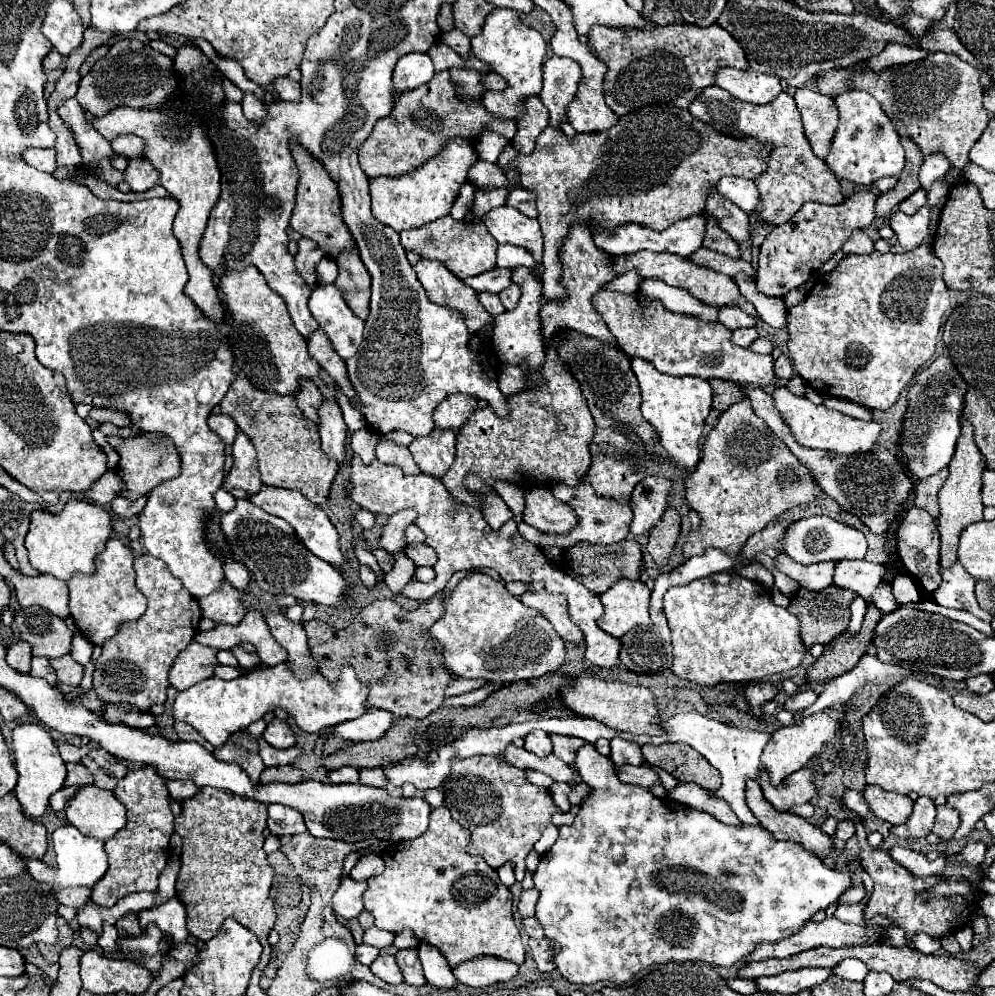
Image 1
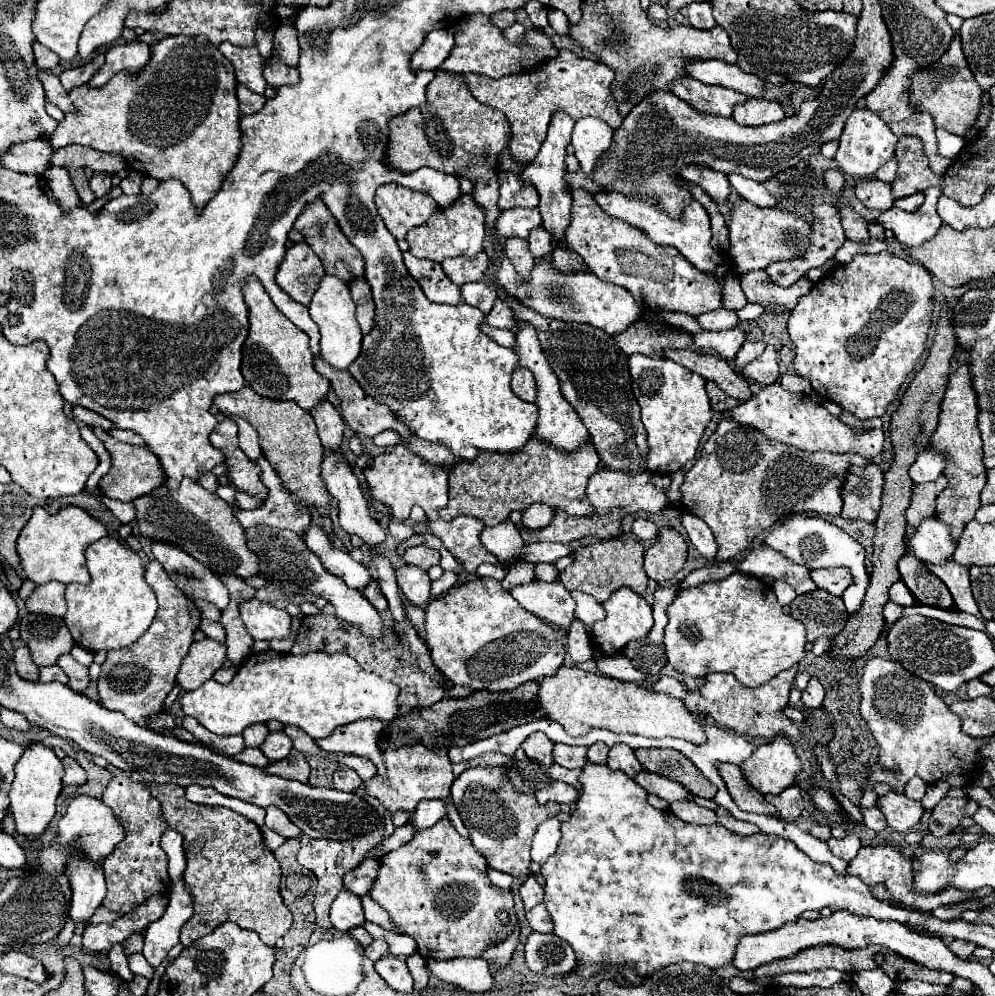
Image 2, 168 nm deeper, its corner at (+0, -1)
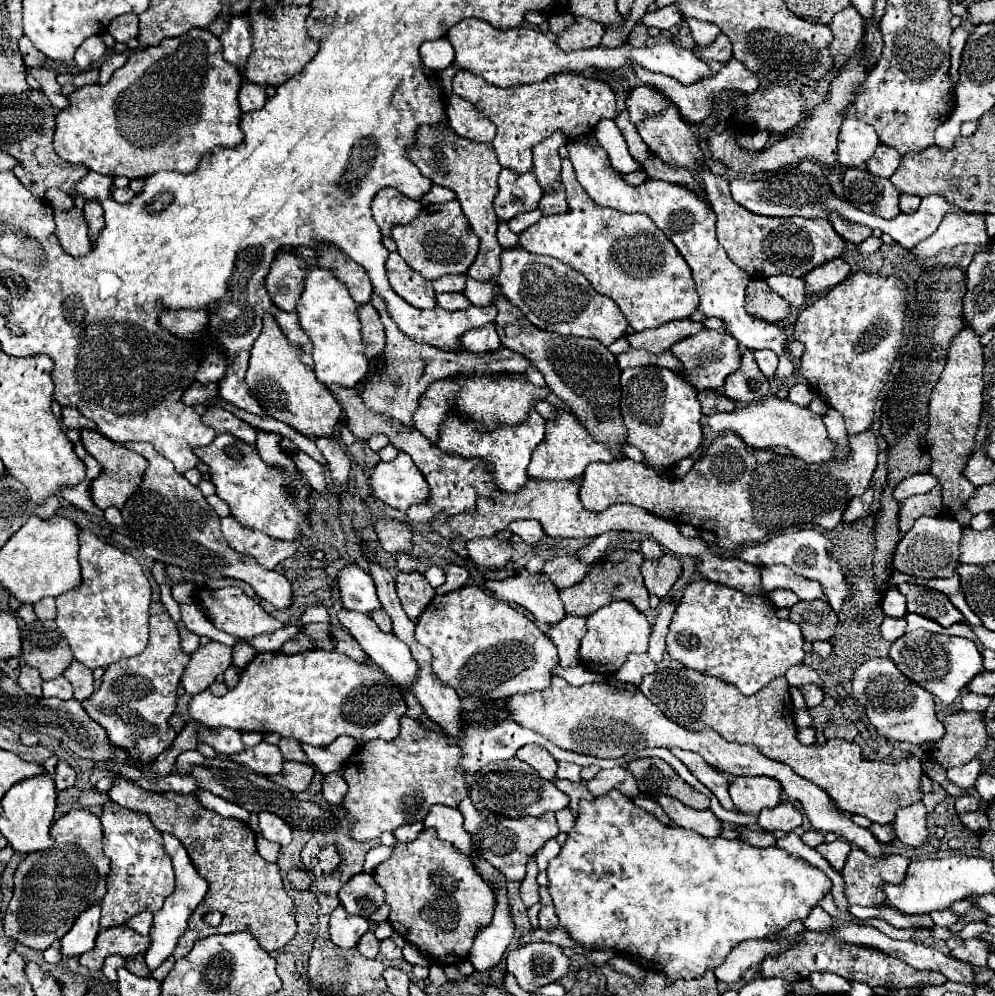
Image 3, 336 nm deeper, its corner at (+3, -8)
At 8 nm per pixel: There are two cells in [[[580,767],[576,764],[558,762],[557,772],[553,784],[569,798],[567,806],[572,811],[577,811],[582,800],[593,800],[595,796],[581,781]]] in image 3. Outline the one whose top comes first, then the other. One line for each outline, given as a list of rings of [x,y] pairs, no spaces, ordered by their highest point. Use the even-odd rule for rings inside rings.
[[[558,762],[555,779],[565,779],[566,781],[581,782],[580,767],[576,764]]]
[[[554,779],[553,784],[569,798],[567,806],[572,811],[577,811],[582,800],[593,800],[595,796],[586,788],[585,783],[566,781],[565,779]]]

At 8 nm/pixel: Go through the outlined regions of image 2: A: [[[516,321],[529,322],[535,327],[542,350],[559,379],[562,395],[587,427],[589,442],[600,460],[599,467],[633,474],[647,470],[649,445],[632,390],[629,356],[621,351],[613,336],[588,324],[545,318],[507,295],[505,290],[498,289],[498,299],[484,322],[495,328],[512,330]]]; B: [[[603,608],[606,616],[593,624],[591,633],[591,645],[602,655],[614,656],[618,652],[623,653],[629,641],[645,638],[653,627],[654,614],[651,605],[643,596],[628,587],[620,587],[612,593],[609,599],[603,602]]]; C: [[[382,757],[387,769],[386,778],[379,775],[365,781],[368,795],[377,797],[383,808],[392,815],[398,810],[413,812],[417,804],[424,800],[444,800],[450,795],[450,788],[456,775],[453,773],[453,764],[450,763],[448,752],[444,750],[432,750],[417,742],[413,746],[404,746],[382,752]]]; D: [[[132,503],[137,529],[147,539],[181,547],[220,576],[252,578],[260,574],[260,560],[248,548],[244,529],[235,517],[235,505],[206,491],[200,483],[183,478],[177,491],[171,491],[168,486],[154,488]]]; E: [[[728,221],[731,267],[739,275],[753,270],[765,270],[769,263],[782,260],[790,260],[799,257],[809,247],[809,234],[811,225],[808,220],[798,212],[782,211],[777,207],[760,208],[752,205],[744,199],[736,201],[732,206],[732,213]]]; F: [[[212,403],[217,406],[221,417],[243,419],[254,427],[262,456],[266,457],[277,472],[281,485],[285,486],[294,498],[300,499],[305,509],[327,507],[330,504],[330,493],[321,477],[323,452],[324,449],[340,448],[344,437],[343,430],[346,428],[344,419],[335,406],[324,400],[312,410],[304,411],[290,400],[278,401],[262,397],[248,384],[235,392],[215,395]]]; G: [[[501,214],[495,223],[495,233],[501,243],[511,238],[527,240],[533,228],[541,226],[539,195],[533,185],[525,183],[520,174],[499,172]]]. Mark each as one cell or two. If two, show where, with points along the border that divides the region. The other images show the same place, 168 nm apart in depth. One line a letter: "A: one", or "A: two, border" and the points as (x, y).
A: two, border (498, 297), (503, 297), (509, 303), (509, 307), (513, 311), (513, 317), (516, 320)
B: one
C: one
D: one
E: one
F: two, border (309, 411), (308, 413), (316, 426), (318, 439), (324, 448)
G: two, border (537, 208), (516, 206), (501, 211)

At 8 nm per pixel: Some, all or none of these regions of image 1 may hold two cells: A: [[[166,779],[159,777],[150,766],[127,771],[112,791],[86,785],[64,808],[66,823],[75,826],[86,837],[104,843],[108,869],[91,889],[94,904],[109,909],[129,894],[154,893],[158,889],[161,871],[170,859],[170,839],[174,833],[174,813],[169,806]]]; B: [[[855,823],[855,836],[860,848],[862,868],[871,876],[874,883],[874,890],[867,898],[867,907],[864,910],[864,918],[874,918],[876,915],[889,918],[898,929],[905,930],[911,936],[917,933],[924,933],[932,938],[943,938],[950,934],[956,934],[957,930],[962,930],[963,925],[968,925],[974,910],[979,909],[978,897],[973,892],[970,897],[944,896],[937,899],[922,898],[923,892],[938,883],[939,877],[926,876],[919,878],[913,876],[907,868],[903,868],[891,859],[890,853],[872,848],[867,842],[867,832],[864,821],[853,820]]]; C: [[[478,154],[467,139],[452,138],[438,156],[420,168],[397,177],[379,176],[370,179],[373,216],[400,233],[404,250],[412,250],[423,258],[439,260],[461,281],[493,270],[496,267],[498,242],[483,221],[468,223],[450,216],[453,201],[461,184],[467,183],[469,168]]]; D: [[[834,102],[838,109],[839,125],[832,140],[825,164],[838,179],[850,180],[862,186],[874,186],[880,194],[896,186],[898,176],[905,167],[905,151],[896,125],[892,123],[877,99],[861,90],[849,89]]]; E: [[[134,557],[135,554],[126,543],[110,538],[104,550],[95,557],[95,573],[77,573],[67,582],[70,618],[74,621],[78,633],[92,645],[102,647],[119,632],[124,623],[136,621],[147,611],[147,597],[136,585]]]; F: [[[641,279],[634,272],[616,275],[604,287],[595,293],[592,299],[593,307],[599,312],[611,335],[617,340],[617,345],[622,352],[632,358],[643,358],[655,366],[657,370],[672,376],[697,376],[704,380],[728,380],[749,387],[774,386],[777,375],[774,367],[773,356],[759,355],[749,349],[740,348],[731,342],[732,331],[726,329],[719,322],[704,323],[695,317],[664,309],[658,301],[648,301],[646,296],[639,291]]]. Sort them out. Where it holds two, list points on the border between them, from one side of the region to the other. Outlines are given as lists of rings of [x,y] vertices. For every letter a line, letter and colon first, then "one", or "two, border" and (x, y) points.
A: two, border (112, 790), (113, 795), (126, 810), (125, 822), (104, 843)
B: one
C: two, border (449, 215), (443, 215), (419, 227), (412, 227), (399, 232)
D: two, border (897, 176), (883, 175), (873, 185)
E: one
F: two, border (603, 287), (622, 293), (638, 291)

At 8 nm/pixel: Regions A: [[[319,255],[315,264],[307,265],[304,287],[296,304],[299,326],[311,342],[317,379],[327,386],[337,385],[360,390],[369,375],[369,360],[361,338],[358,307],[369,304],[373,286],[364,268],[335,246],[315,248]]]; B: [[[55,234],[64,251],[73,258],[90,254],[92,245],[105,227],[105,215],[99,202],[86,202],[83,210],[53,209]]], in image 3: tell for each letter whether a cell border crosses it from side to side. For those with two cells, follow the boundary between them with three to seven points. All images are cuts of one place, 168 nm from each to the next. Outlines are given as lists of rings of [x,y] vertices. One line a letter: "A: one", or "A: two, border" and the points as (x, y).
A: two, border (315, 264), (333, 273), (345, 285), (351, 297), (359, 306)
B: two, border (83, 210), (87, 233), (92, 243)

